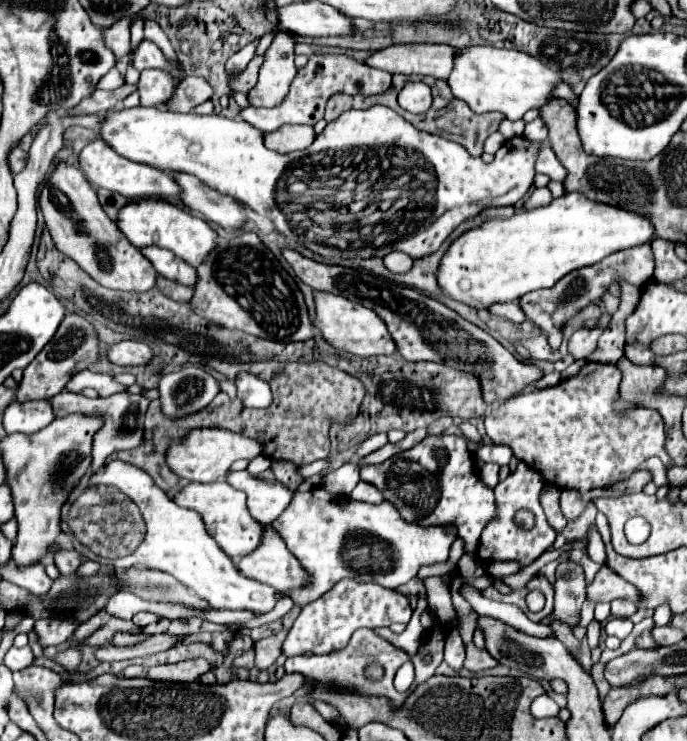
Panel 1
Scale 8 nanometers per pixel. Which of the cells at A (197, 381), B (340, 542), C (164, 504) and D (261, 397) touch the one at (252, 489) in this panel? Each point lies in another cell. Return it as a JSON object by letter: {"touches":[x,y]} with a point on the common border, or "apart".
{"A":"apart","B":{"touches":[284,508]},"C":"apart","D":"apart"}

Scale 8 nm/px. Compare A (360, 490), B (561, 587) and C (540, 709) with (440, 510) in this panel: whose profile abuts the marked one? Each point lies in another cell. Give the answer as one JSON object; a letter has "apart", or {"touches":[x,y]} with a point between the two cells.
{"A":{"touches":[374,487]},"B":"apart","C":"apart"}

